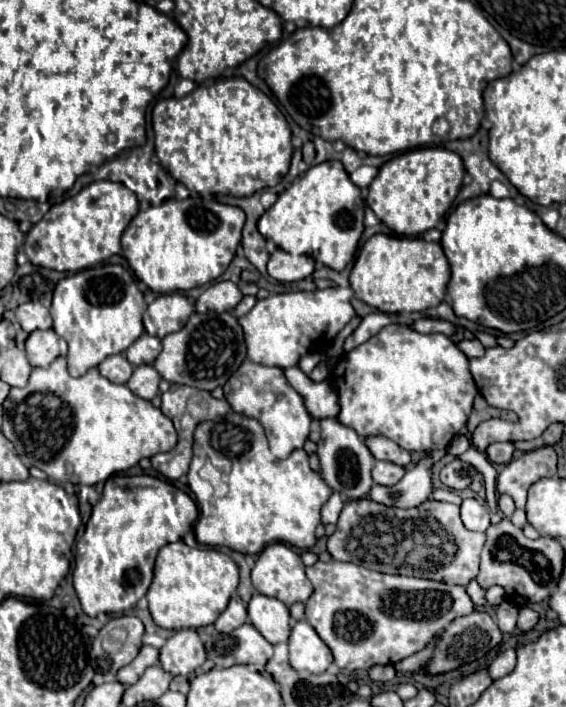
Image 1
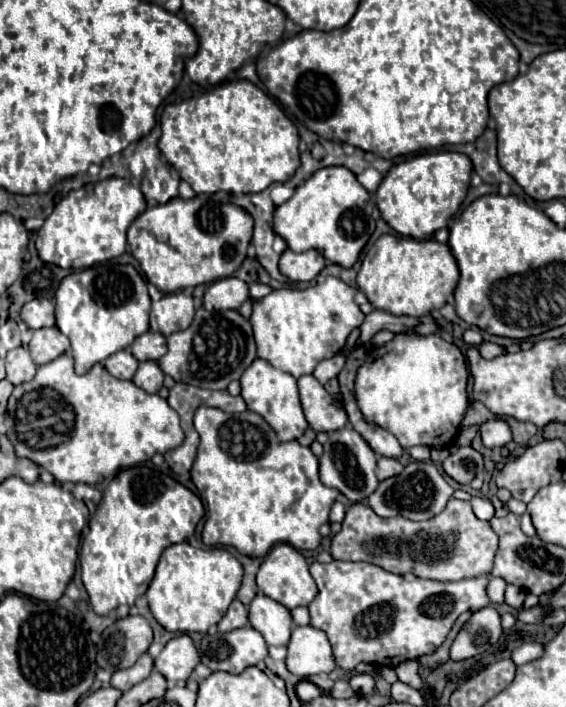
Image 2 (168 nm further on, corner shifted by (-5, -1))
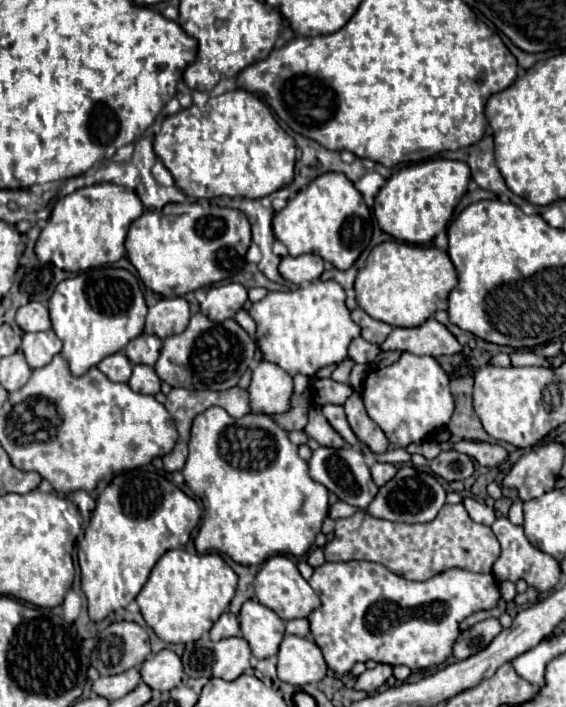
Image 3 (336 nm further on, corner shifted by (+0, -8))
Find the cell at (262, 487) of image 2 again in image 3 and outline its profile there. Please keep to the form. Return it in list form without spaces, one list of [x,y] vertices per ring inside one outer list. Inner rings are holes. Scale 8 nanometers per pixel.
[[[219,406],[199,414],[191,428],[189,458],[183,468],[183,476],[193,496],[203,504],[203,520],[195,538],[197,552],[221,552],[237,564],[263,564],[275,554],[307,554],[329,514],[329,490],[311,480],[309,466],[297,454],[297,446],[287,438],[287,430],[279,428],[273,418],[263,414],[231,418]]]

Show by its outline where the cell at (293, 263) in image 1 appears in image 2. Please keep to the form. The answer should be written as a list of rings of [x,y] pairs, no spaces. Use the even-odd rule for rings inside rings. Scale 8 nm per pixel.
[[[286,249],[280,257],[280,271],[292,281],[312,281],[324,269],[324,265],[324,255],[314,249],[304,253],[294,253],[292,249]]]

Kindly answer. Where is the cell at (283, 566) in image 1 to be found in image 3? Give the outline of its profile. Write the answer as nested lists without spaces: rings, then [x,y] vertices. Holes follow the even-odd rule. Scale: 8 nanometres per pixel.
[[[283,554],[271,556],[263,562],[261,570],[255,576],[255,594],[263,606],[271,608],[285,622],[293,620],[293,618],[305,618],[309,612],[313,612],[321,604],[319,596],[313,592],[313,588],[307,584],[307,580],[299,574],[297,564]]]

